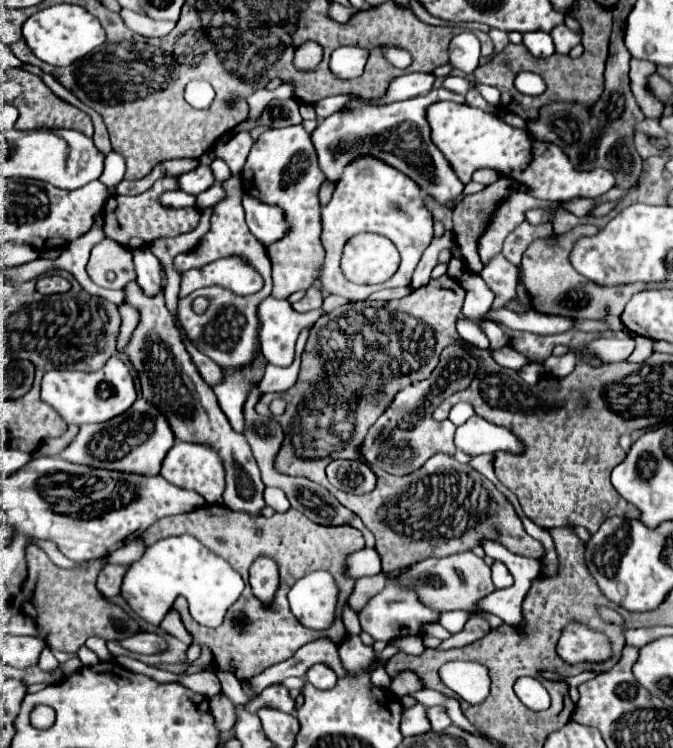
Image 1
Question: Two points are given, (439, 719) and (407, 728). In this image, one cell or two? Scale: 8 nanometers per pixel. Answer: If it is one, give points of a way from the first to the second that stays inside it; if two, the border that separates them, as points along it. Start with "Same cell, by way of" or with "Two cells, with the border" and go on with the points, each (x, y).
Two cells, with the border (428, 708), (427, 716), (429, 717), (432, 726), (432, 731)

